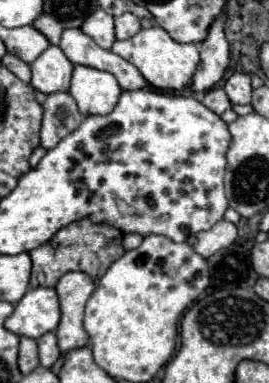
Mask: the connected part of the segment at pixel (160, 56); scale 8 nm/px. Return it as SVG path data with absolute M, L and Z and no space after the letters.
M160 26L142 28L136 36L128 38L128 40L114 42L112 52L122 56L124 60L132 62L154 88L172 90L172 92L178 92L178 90L188 86L188 82L190 82L190 78L196 72L196 66L200 62L196 44L180 44L180 42L172 40L168 36L168 32L164 32L164 28L160 28Z

